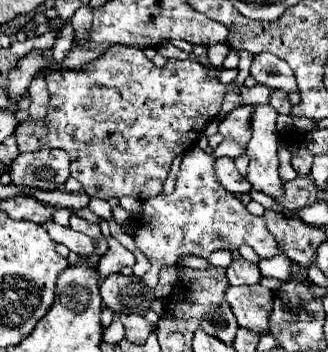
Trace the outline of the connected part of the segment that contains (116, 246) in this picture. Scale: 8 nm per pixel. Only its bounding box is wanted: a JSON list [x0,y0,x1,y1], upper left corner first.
[96,237,136,281]

